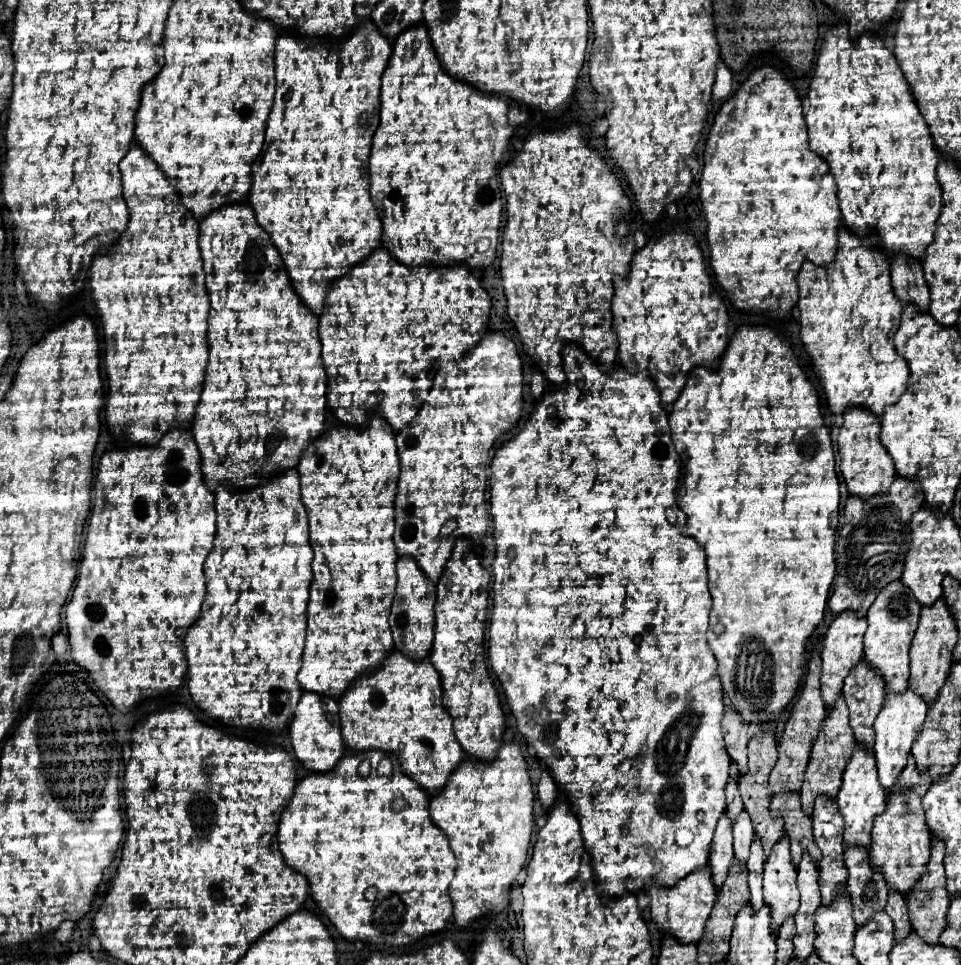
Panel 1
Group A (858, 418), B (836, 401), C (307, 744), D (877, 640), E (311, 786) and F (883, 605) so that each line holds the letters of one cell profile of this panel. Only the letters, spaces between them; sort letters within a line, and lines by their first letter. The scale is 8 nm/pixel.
A
B
C
D F
E

